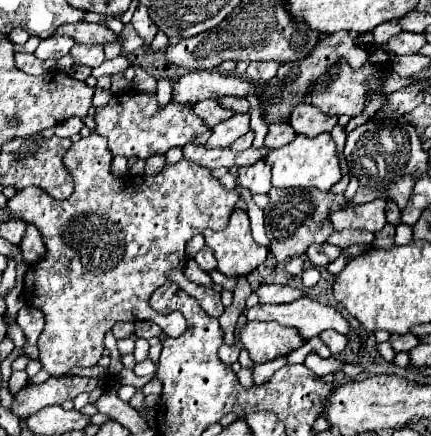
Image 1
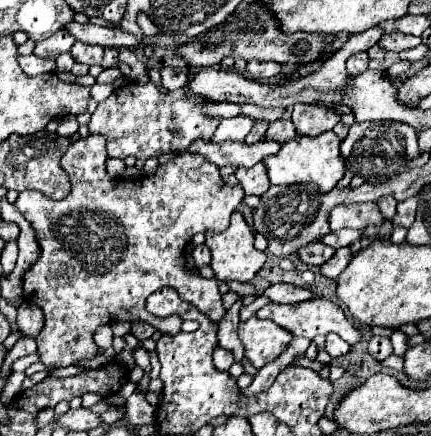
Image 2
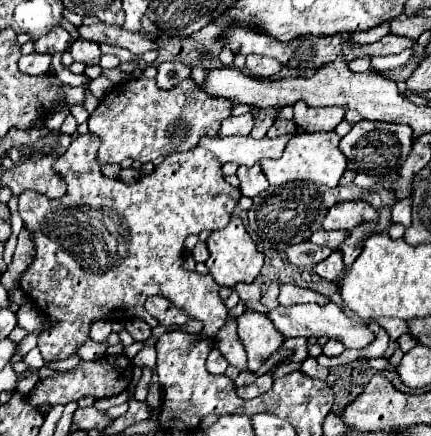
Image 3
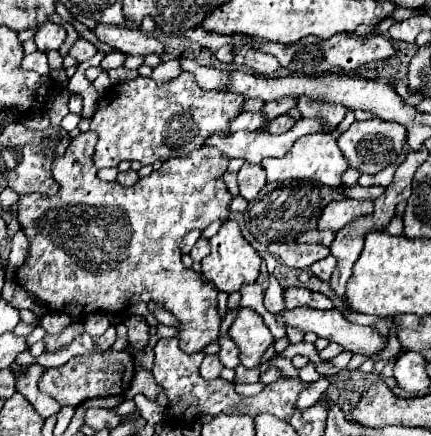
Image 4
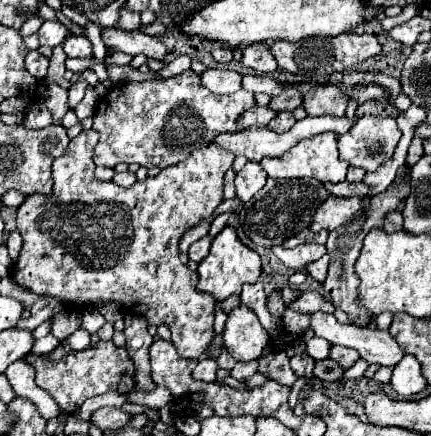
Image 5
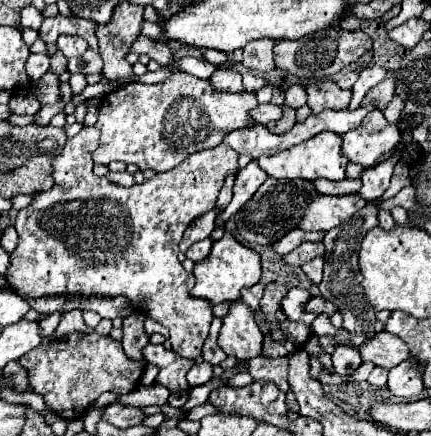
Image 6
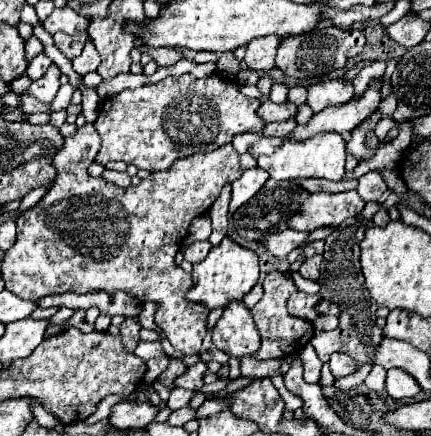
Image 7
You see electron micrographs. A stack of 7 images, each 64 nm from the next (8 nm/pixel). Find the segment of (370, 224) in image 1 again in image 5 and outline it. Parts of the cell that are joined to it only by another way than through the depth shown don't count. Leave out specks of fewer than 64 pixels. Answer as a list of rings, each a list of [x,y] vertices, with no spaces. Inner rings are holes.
[[[330,196],[316,212],[316,216],[312,218],[310,230],[312,232],[320,232],[320,230],[334,230],[338,226],[342,226],[344,222],[348,222],[348,218],[352,218],[356,212],[366,208],[366,200],[364,198],[338,198],[338,196]]]

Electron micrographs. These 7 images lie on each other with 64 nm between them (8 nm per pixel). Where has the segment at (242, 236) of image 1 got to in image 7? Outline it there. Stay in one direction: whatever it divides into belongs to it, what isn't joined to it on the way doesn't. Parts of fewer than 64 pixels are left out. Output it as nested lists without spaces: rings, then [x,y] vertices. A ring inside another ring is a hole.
[[[226,236],[218,246],[210,250],[210,254],[202,262],[194,264],[194,270],[192,270],[194,286],[188,290],[186,298],[190,302],[206,304],[210,310],[224,308],[228,306],[230,300],[242,300],[244,294],[250,292],[250,288],[258,282],[258,276],[260,276],[258,254],[254,250],[242,248],[232,238]]]

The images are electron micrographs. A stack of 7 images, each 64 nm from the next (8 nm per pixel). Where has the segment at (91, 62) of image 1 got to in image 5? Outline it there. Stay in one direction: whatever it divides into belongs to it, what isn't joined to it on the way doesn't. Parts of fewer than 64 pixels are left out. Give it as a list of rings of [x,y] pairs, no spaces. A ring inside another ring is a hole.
[[[72,36],[64,42],[64,52],[70,58],[90,58],[92,56],[92,44],[88,38]]]

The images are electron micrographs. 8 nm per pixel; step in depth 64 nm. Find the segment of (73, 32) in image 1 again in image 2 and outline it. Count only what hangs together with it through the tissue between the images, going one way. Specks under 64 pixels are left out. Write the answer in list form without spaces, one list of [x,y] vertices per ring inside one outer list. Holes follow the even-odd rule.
[[[66,24],[64,26],[66,32],[70,32],[76,40],[84,42],[84,44],[98,44],[98,46],[126,46],[126,48],[136,48],[140,42],[132,36],[122,32],[120,28],[104,28],[104,26],[96,26],[96,24]]]

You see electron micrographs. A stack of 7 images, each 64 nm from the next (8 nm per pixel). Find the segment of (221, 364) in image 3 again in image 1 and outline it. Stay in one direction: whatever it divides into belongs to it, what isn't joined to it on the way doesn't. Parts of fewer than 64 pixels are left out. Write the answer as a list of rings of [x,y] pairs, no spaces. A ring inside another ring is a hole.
[[[238,344],[220,346],[220,360],[224,360],[224,364],[234,364],[238,360],[238,354],[240,354],[240,346]]]

